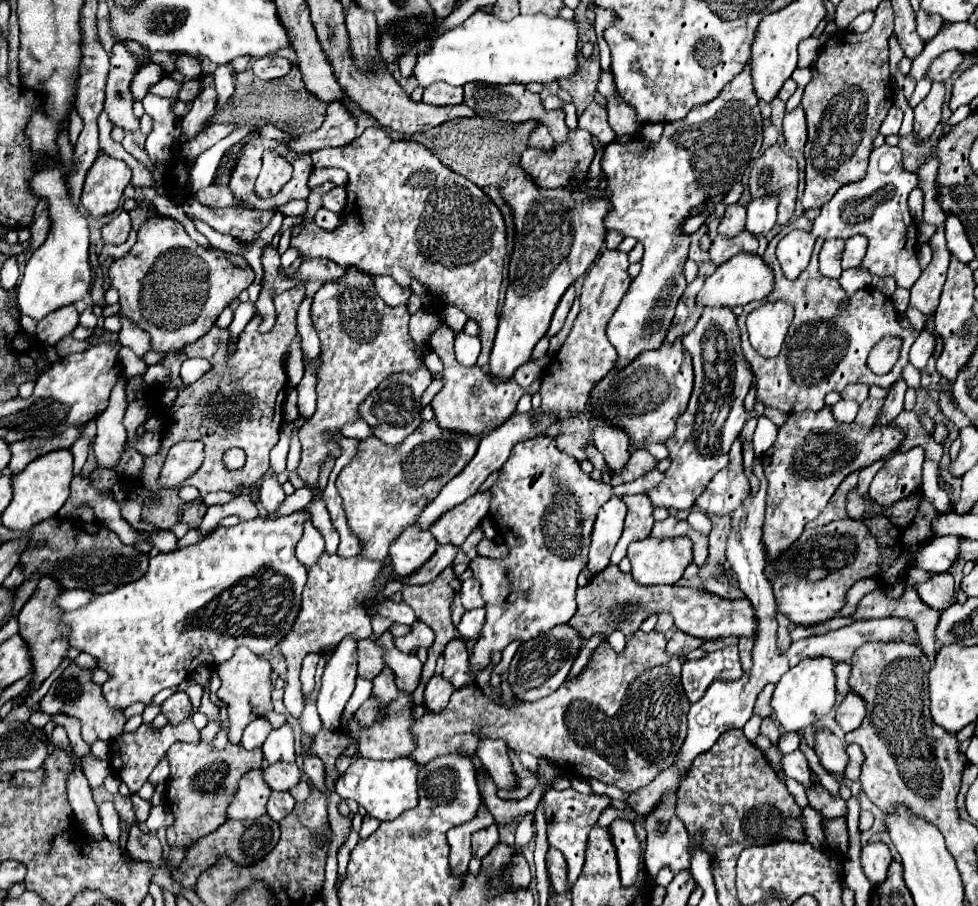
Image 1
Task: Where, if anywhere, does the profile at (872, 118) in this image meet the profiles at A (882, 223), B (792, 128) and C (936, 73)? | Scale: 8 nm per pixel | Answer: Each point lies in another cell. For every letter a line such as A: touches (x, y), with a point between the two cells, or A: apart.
A: touches (850, 181)
B: touches (806, 125)
C: apart

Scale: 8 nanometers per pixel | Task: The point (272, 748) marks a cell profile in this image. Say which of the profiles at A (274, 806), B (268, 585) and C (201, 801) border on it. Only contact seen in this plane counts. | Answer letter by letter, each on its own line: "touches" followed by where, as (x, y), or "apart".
A: apart
B: apart
C: touches (262, 757)

